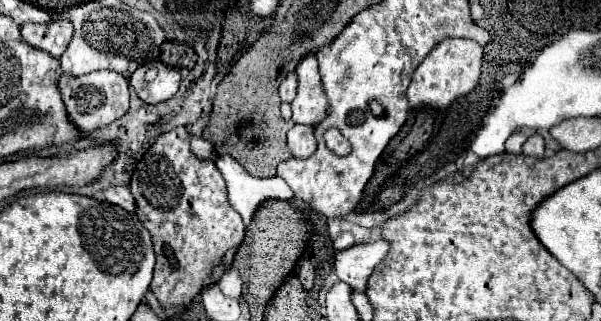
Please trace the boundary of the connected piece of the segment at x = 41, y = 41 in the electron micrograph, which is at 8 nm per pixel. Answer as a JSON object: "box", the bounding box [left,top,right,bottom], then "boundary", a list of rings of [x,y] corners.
{"box":[20,22,72,58],"boundary":[[[50,22],[50,24],[24,24],[20,36],[26,44],[48,52],[54,58],[60,58],[68,48],[72,38],[72,24],[70,22]]]}

